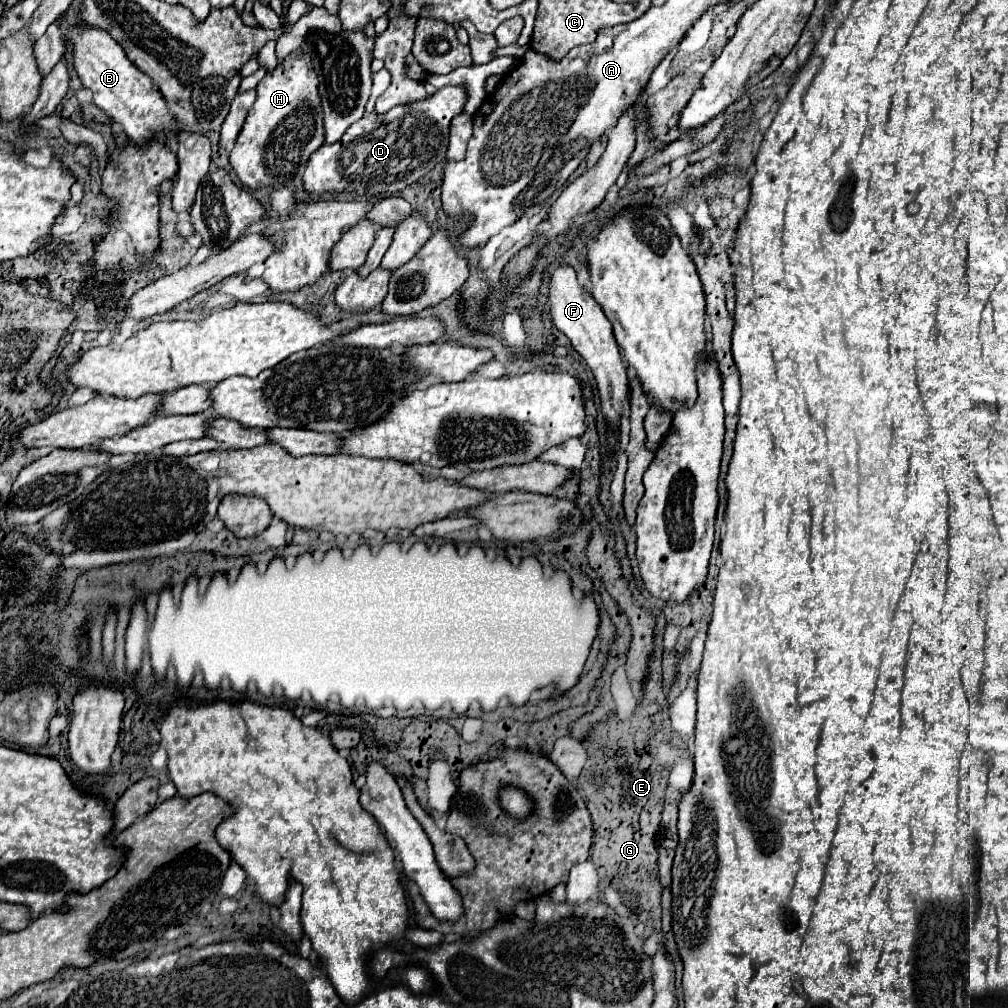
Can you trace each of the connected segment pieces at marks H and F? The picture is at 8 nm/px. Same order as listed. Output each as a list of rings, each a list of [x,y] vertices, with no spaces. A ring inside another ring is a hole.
[[[291,52],[283,64],[257,86],[257,100],[231,150],[231,168],[243,186],[261,190],[291,182],[309,156],[323,146],[323,114],[317,92],[319,80],[305,52]]]
[[[561,266],[553,272],[551,284],[549,284],[549,304],[551,304],[551,316],[553,324],[571,340],[573,348],[585,358],[587,366],[591,368],[599,396],[601,396],[601,410],[605,416],[605,456],[611,458],[619,444],[621,444],[621,420],[623,420],[623,410],[629,406],[629,396],[631,396],[631,386],[627,378],[627,366],[621,358],[619,344],[615,342],[611,324],[607,316],[603,314],[601,306],[593,300],[591,294],[587,294],[575,276],[575,270],[571,266]]]

